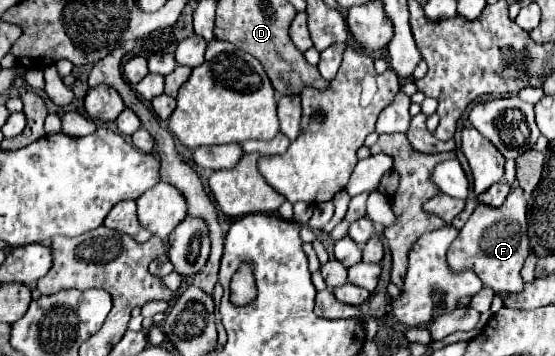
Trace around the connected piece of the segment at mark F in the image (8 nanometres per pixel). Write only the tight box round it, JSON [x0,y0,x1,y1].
[447,187,529,295]

